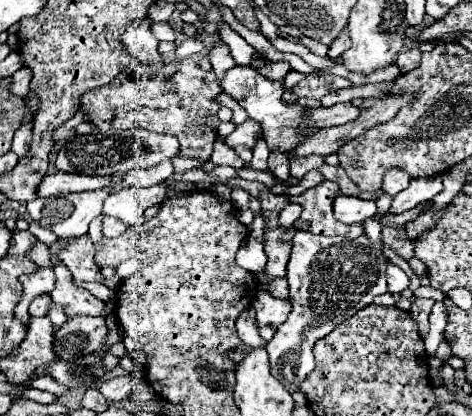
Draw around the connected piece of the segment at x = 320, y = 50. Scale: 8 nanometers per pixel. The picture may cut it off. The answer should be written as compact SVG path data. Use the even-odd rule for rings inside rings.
M295 26L278 27L277 33L279 36L282 36L284 38L288 38L288 37L296 38L300 44L306 46L312 53L318 56L326 57L328 54L329 47L327 47L324 44L321 44L320 42L312 38L305 36Z

